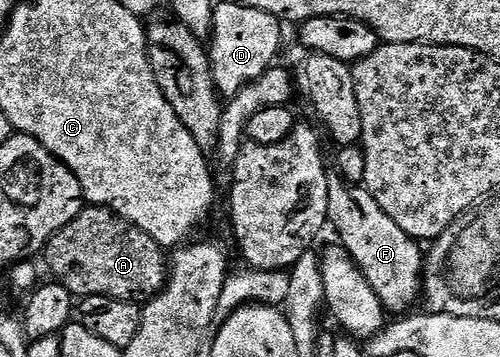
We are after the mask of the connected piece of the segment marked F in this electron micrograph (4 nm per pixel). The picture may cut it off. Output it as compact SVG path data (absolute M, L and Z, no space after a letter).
M342 177L329 178L327 222L330 230L333 229L339 234L338 242L349 252L351 260L361 269L365 281L369 281L373 293L381 301L384 312L399 311L395 313L407 313L414 308L411 306L415 302L420 302L423 268L425 266L424 248L419 248L422 246L407 235L405 229L401 229L401 225L397 225L397 221L393 221L389 217L389 213L385 213L385 209L381 209L377 205L377 201L373 201L373 197L366 187L349 185L347 180Z

